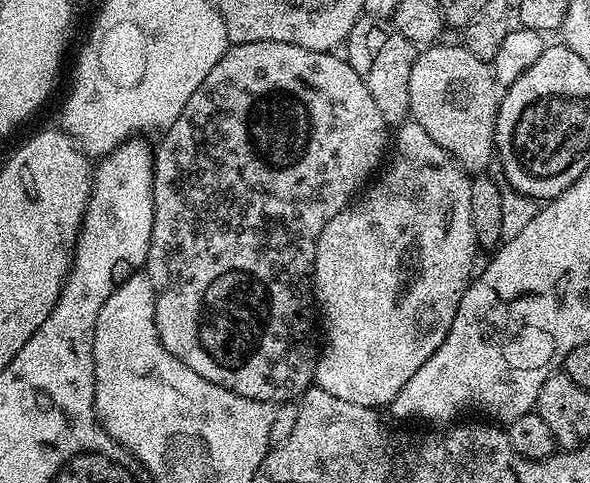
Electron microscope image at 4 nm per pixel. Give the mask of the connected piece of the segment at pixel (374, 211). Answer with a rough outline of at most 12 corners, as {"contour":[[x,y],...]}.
{"contour":[[419,123],[321,229],[314,386],[376,409],[473,278],[471,179]]}

